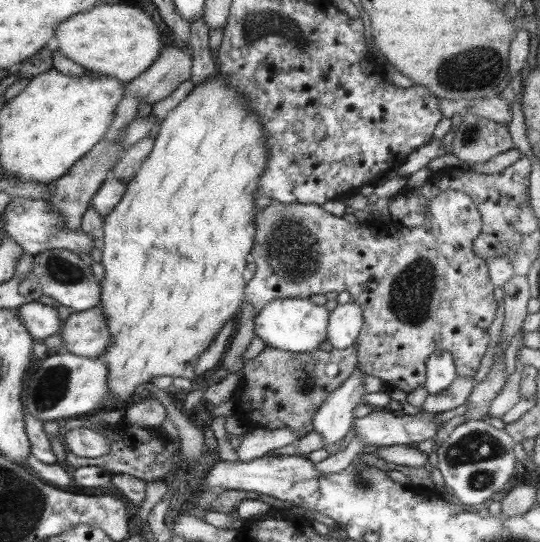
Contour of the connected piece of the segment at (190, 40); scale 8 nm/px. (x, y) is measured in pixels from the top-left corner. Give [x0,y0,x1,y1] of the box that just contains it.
[187,16,217,86]

